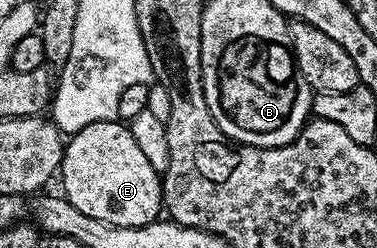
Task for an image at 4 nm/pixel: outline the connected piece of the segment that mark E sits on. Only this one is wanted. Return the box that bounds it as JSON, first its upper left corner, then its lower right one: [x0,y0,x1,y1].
[59,120,162,226]

